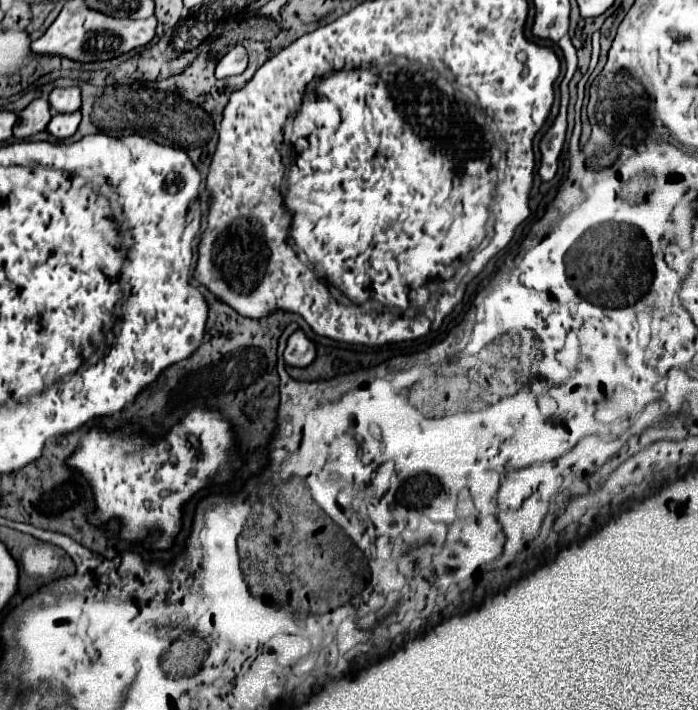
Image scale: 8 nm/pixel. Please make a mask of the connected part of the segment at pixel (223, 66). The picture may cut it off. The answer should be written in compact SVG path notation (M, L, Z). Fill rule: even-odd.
M237 44L235 48L231 48L217 64L217 70L215 70L215 76L217 78L229 78L229 76L235 76L235 74L241 74L245 68L247 68L247 50Z

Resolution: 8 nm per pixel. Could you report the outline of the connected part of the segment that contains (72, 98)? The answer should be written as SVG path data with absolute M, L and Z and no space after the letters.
M69 86L69 88L55 88L49 94L49 104L53 114L55 112L75 112L81 108L81 88Z

